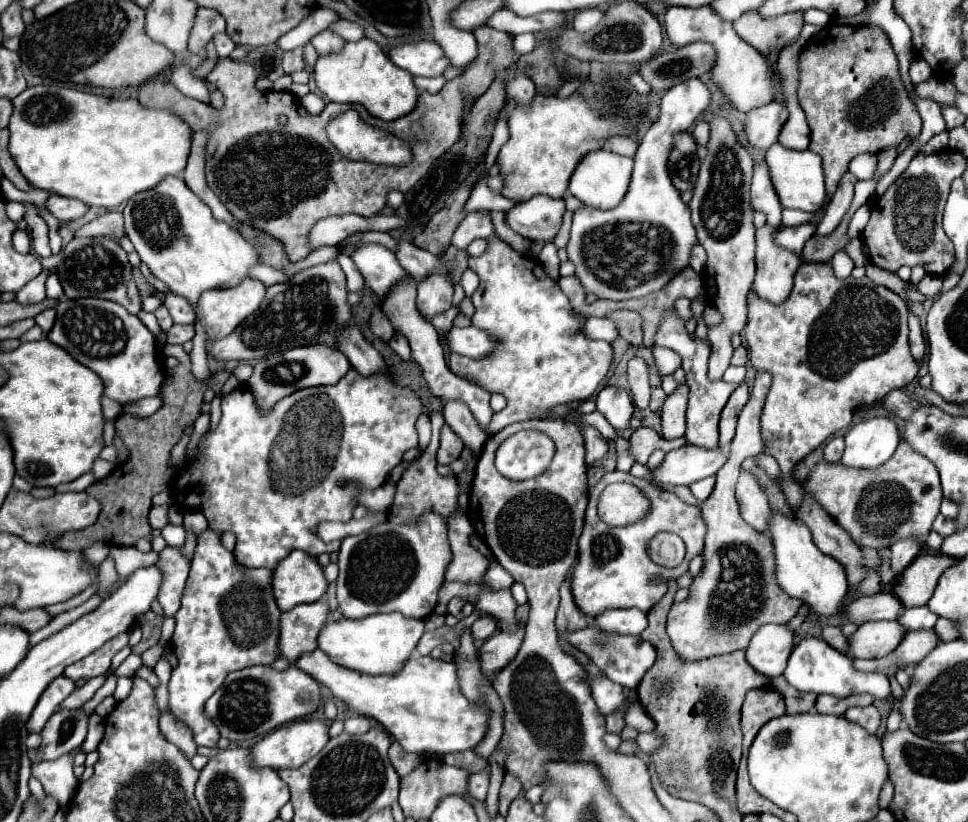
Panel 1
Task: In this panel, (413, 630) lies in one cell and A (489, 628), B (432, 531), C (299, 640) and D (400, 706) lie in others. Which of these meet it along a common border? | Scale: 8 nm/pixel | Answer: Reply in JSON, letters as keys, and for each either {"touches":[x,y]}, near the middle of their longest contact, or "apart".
{"A":"apart","B":{"touches":[384,612]},"C":{"touches":[319,632]},"D":{"touches":[361,671]}}

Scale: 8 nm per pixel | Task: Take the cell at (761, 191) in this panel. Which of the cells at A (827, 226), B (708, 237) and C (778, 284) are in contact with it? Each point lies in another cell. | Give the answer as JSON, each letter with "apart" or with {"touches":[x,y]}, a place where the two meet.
{"A":"apart","B":{"touches":[750,187]},"C":{"touches":[773,224]}}

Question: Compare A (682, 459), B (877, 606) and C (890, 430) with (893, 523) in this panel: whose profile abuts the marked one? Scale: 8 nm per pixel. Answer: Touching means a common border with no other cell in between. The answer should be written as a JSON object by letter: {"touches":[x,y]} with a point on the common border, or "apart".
{"A":"apart","B":"apart","C":{"touches":[871,468]}}

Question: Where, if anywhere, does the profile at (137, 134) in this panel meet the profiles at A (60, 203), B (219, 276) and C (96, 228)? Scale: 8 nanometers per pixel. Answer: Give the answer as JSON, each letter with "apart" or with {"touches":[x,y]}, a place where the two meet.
{"A":{"touches":[72,197]},"B":{"touches":[150,187]},"C":{"touches":[111,209]}}

